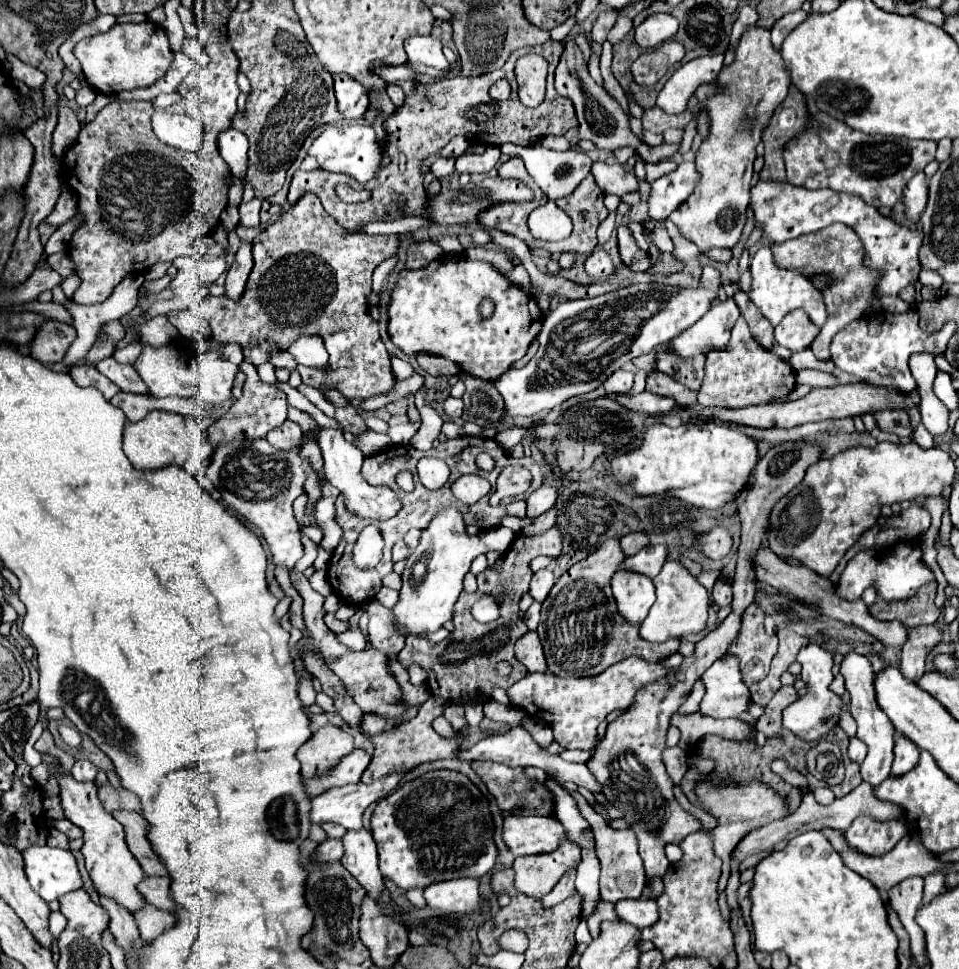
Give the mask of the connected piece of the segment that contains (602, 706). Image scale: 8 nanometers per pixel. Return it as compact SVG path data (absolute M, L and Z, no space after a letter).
M627 657L611 667L607 667L601 675L595 677L555 677L551 673L527 673L513 687L507 689L507 695L513 705L521 709L531 707L531 715L537 715L545 721L555 741L563 749L581 749L587 751L595 745L599 723L615 709L627 709L629 703L635 701L639 689L657 683L667 677L669 669L661 663L649 663L639 657Z

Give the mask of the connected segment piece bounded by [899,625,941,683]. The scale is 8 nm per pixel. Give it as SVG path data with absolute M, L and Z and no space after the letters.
M919 625L911 629L909 641L903 645L903 657L899 663L899 671L907 681L915 683L925 673L925 657L939 641L941 633L935 625Z

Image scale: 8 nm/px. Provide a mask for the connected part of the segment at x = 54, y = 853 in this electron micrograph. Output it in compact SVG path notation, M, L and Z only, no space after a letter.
M35 845L21 853L25 863L25 875L31 887L49 903L59 899L61 895L79 889L81 877L77 869L77 861L71 851Z

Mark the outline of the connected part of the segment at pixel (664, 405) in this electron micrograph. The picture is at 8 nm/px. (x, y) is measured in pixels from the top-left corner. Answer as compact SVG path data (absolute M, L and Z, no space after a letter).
M643 391L639 395L617 395L615 399L619 405L627 407L629 411L637 411L637 413L667 413L675 407L673 399L659 397L649 391Z

